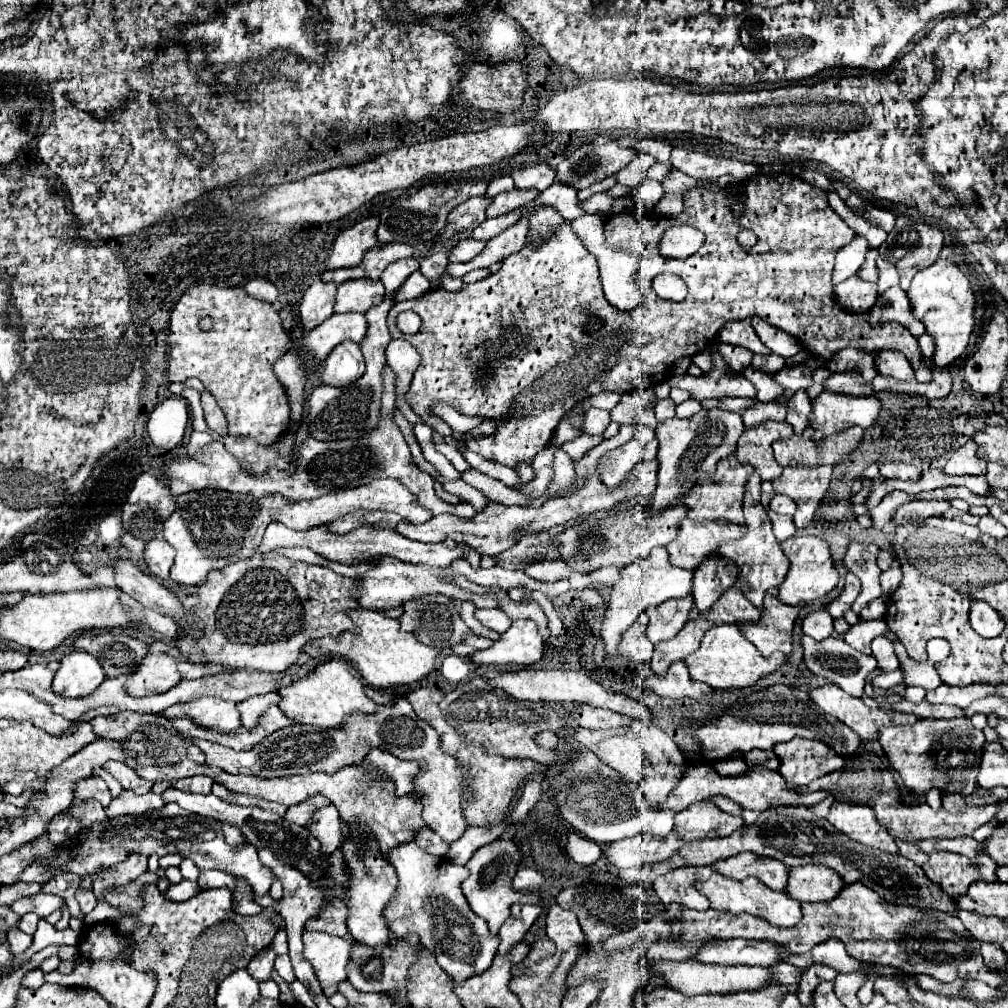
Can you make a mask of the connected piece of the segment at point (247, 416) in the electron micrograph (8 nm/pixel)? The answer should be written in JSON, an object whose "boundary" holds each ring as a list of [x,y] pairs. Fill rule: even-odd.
{"boundary":[[[210,283],[194,285],[172,309],[168,339],[168,379],[172,383],[182,383],[188,377],[198,377],[224,411],[230,435],[252,437],[258,445],[266,447],[288,431],[290,403],[272,367],[286,355],[290,335],[284,331],[280,313],[272,303],[250,297],[244,287],[216,287]],[[204,317],[212,319],[210,331],[198,327]]]}

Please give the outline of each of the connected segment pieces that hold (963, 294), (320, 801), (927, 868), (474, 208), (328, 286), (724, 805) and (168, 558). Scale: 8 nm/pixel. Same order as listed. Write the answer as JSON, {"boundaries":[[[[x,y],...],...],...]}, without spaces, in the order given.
{"boundaries":[[[[938,259],[932,267],[918,271],[908,289],[908,297],[914,315],[926,325],[926,333],[930,333],[936,341],[934,365],[946,367],[960,359],[970,343],[970,335],[974,329],[976,295],[958,265],[948,259]]],[[[312,795],[312,797],[308,797],[306,801],[288,807],[286,819],[288,819],[290,823],[296,823],[296,825],[306,827],[306,825],[310,823],[310,815],[312,815],[316,809],[324,807],[326,803],[330,803],[330,801],[328,801],[324,795]]],[[[934,851],[928,863],[922,865],[926,877],[950,897],[966,893],[978,871],[996,871],[997,867],[997,863],[987,855],[972,860],[948,851]]],[[[470,197],[468,201],[464,201],[462,205],[458,205],[450,215],[448,215],[448,225],[446,229],[450,233],[458,233],[458,231],[466,231],[470,233],[474,227],[478,227],[486,215],[486,207],[492,203],[490,197]]],[[[316,281],[304,293],[304,299],[300,305],[300,317],[302,317],[302,325],[306,331],[318,327],[322,321],[326,321],[334,313],[336,289],[338,289],[336,283]]],[[[718,796],[717,798],[711,797],[709,799],[710,801],[716,803],[722,811],[734,815],[734,816],[741,816],[742,814],[742,808],[731,799],[728,799],[727,797]]],[[[158,537],[150,539],[144,547],[144,561],[152,575],[160,579],[168,579],[170,567],[174,563],[174,547],[170,547],[170,543],[166,543],[164,539]]]]}

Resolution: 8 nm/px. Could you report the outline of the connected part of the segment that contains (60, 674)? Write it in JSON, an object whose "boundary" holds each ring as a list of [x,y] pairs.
{"boundary":[[[82,651],[64,655],[54,675],[54,693],[62,697],[86,697],[104,681],[100,663]]]}

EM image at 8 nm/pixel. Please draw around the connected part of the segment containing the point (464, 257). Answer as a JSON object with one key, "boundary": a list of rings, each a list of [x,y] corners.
{"boundary":[[[464,239],[464,241],[458,241],[456,245],[452,245],[452,247],[448,249],[448,259],[450,259],[452,263],[466,263],[466,261],[474,259],[484,247],[486,247],[484,241]]]}

